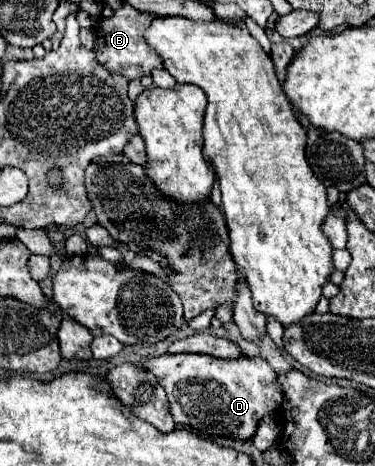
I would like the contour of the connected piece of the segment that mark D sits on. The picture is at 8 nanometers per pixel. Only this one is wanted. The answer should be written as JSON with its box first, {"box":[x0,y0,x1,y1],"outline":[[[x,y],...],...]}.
{"box":[141,353,283,439],"outline":[[[165,353],[147,359],[141,365],[153,371],[163,383],[175,423],[203,429],[211,435],[249,439],[253,437],[259,419],[277,409],[283,401],[283,391],[277,383],[277,375],[261,357],[213,359],[209,355],[197,353]]]}

